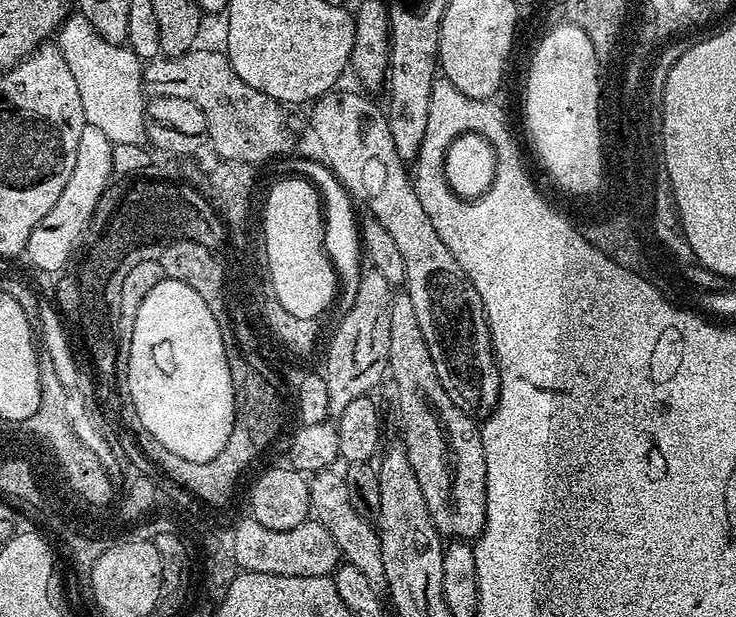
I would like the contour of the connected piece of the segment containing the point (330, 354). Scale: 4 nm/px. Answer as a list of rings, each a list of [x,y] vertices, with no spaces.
[[[365,269],[358,284],[358,291],[346,313],[339,322],[322,364],[322,375],[327,384],[330,404],[328,411],[337,416],[355,398],[371,393],[380,379],[388,372],[387,361],[390,352],[390,310],[393,289],[380,272]]]

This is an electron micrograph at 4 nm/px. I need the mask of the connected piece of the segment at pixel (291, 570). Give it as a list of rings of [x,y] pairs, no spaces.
[[[245,518],[231,530],[230,545],[236,568],[258,574],[282,574],[286,578],[332,576],[342,563],[334,538],[315,518],[303,520],[294,530],[270,530],[257,520]]]

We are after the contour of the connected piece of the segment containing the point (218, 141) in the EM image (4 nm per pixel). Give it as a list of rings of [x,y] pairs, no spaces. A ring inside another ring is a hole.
[[[246,82],[240,88],[224,88],[220,94],[212,94],[212,100],[216,104],[208,104],[202,114],[206,118],[209,145],[212,144],[219,159],[255,166],[291,150],[294,138],[279,101]]]

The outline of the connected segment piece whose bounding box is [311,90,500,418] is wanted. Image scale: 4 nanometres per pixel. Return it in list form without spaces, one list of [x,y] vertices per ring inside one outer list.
[[[325,92],[319,100],[311,105],[312,132],[324,151],[323,163],[331,168],[333,175],[341,181],[355,199],[368,204],[370,216],[382,224],[383,229],[394,238],[398,251],[405,263],[406,294],[410,302],[414,302],[414,311],[418,313],[418,326],[422,326],[422,338],[426,338],[426,346],[430,350],[430,358],[434,362],[434,370],[438,370],[438,378],[442,382],[442,390],[450,394],[450,402],[467,412],[473,418],[487,417],[496,409],[500,397],[500,371],[496,365],[496,355],[492,353],[492,339],[488,329],[486,310],[482,306],[482,298],[478,290],[474,290],[474,282],[458,266],[454,254],[438,238],[438,230],[426,218],[426,210],[422,210],[422,202],[418,202],[416,185],[410,179],[406,169],[406,161],[398,158],[398,149],[394,146],[394,137],[390,134],[388,117],[385,109],[380,108],[372,100],[359,96],[356,92]]]

